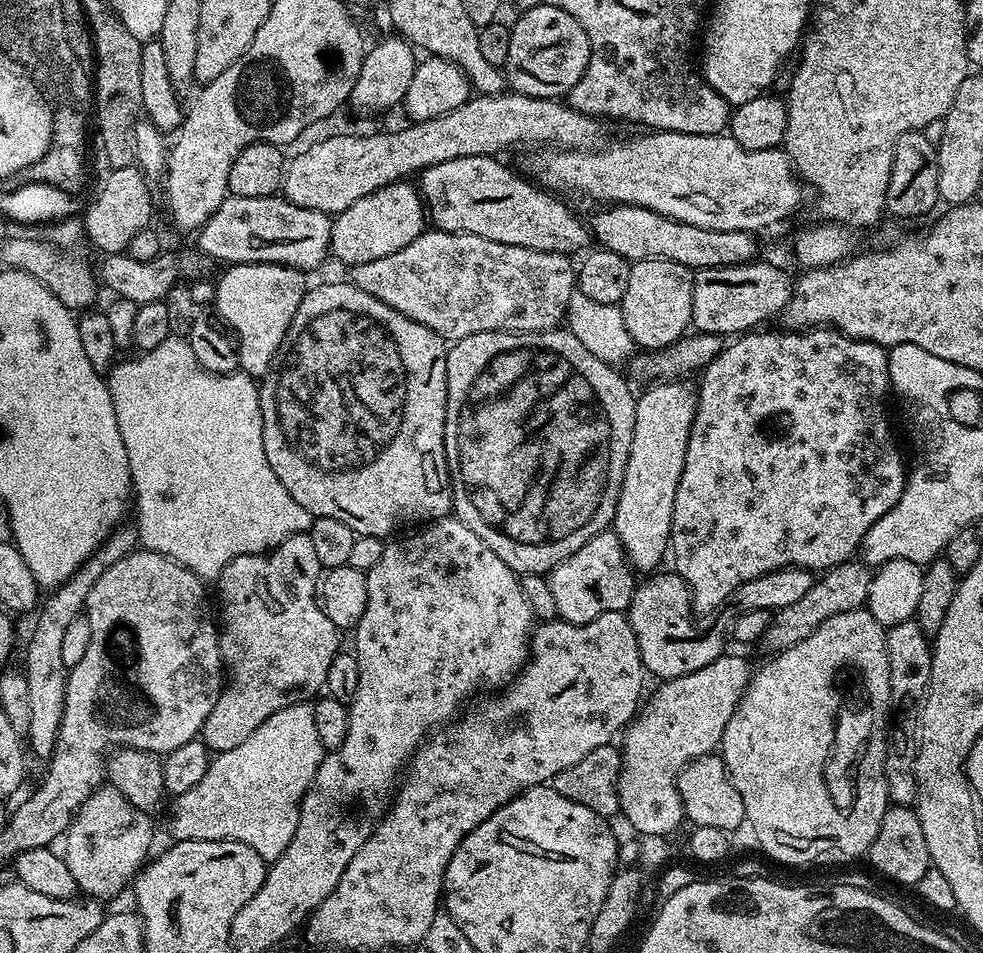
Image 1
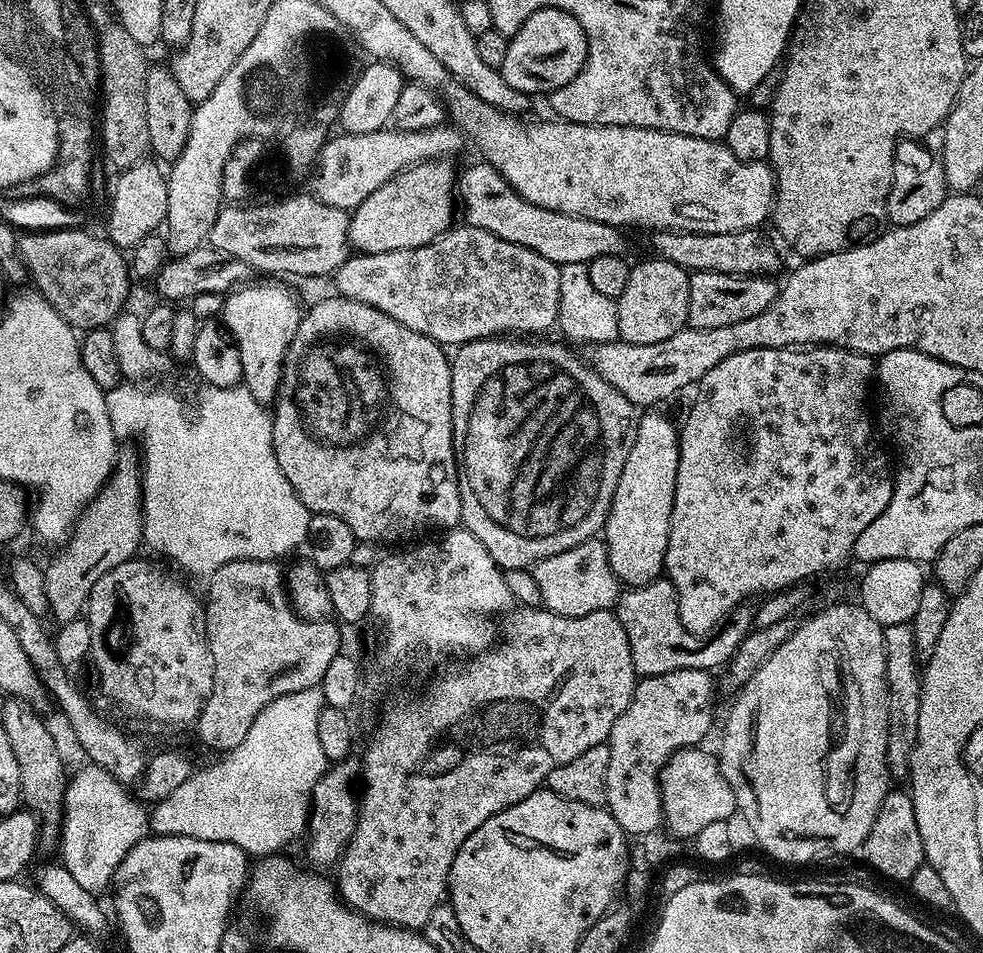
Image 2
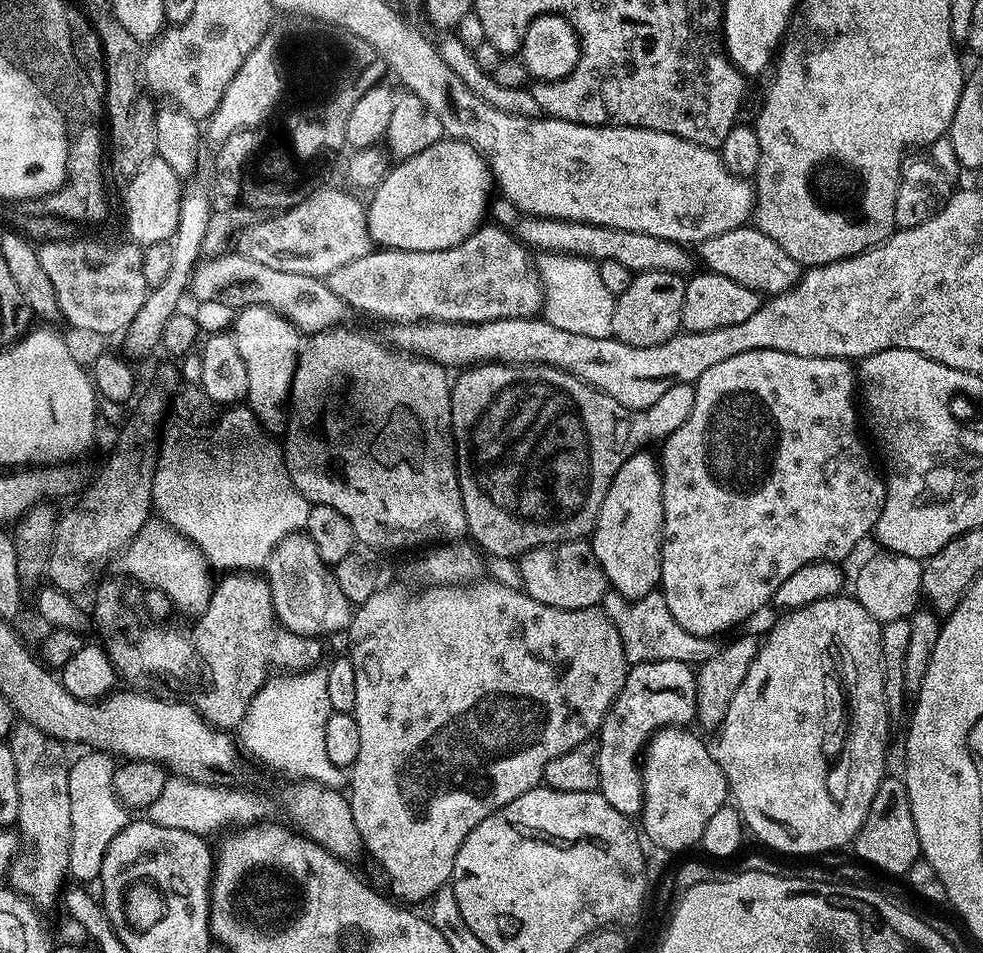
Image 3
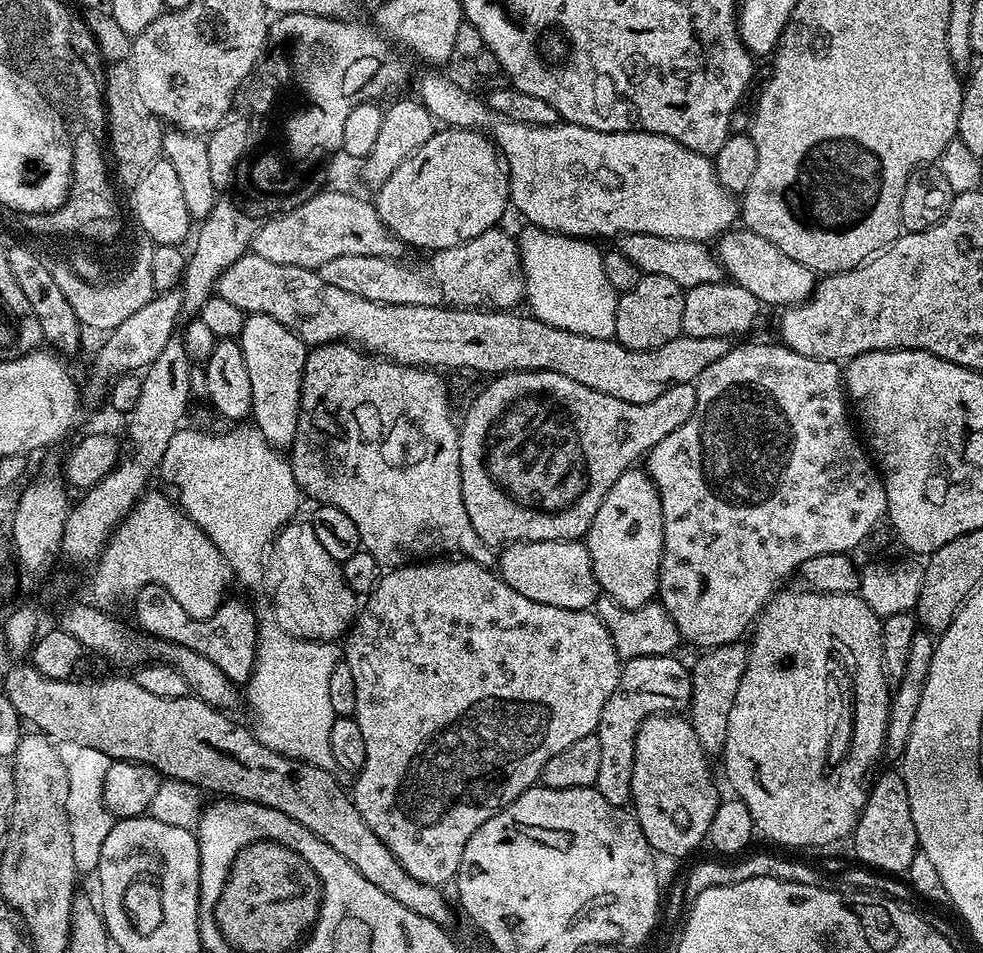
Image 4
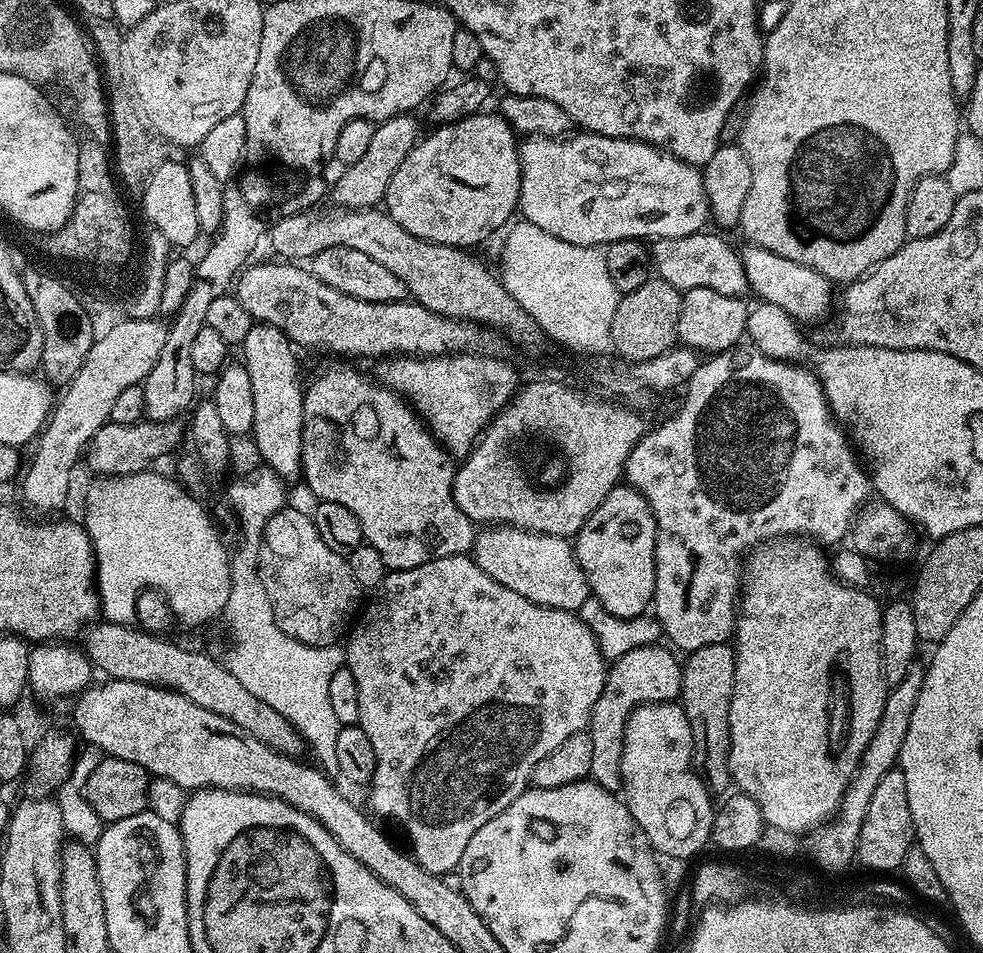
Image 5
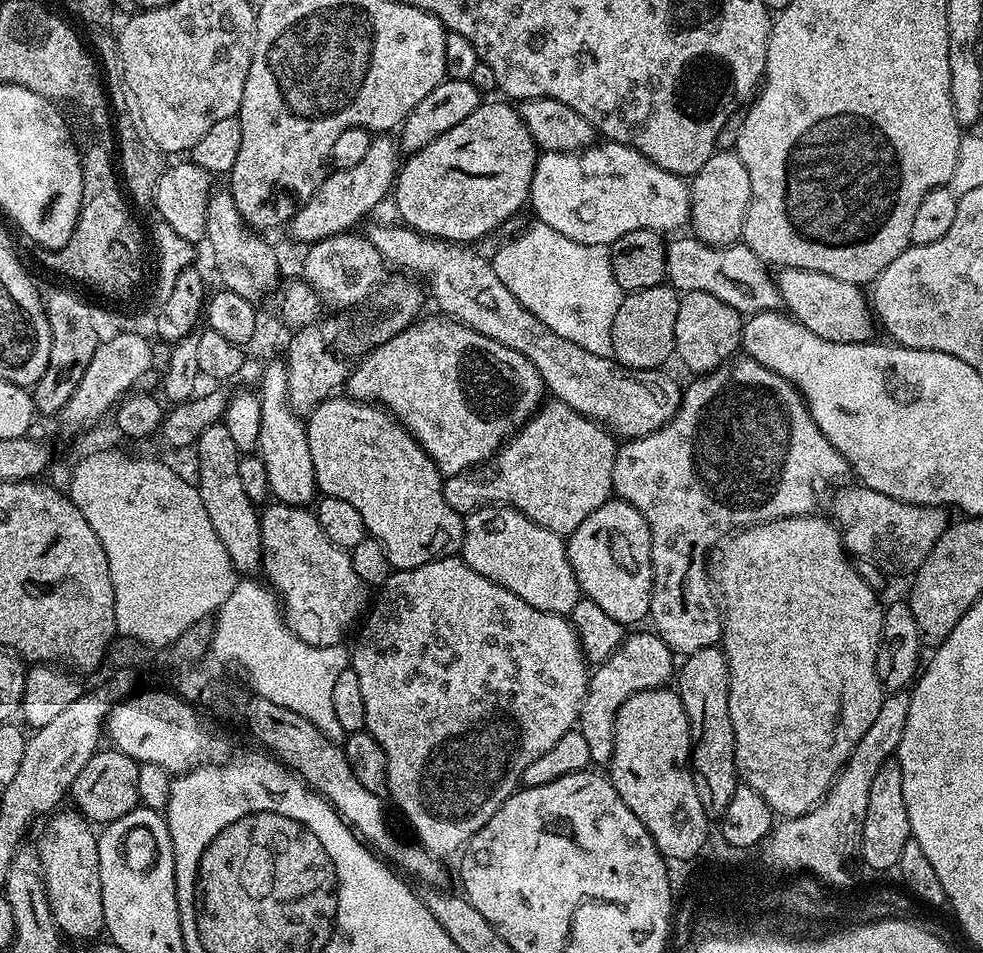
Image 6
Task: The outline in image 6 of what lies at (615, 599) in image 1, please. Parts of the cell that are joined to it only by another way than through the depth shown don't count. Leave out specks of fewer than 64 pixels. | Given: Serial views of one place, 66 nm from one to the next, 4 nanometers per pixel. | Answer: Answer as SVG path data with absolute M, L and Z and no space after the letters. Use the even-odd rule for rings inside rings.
M488 502L464 516L462 558L471 568L478 570L482 578L490 578L490 582L510 590L510 594L518 594L518 598L522 598L522 602L530 602L534 610L568 616L582 598L574 570L570 566L565 537L546 530L546 526L538 526L538 522L526 518L518 509L510 508L507 504Z

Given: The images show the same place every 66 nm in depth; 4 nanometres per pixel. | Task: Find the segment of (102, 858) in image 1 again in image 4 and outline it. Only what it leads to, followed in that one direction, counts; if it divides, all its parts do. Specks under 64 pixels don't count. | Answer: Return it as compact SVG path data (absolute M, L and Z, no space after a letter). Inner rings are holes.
M89 748L71 749L72 757L67 757L68 789L66 790L66 810L70 822L70 843L74 845L74 862L77 873L95 873L100 855L102 854L102 842L106 842L106 834L110 834L114 823L112 813L106 810L102 802L102 782L106 776L106 770L110 770L112 759L102 750L90 750Z

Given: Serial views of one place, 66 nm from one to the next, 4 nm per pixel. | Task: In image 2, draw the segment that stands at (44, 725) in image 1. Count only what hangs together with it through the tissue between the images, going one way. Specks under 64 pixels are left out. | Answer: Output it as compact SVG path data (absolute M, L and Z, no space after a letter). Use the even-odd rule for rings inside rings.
M117 447L116 461L112 467L112 473L102 490L84 508L73 528L71 536L64 541L60 552L44 568L44 593L48 599L48 610L51 619L56 619L57 625L65 624L77 619L85 611L90 590L94 590L94 582L106 574L106 570L114 570L122 562L133 559L136 552L142 548L144 539L144 469L142 467L142 456L135 447Z

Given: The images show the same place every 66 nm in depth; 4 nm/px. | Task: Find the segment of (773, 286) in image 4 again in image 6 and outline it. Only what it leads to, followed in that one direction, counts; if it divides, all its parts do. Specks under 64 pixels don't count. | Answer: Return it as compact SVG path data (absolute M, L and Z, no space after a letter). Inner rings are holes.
M797 268L779 269L775 282L783 307L799 324L806 326L806 330L814 330L818 338L843 344L866 344L873 339L874 313L861 285L842 282L842 278L830 278L830 274Z

